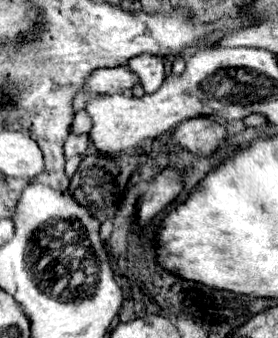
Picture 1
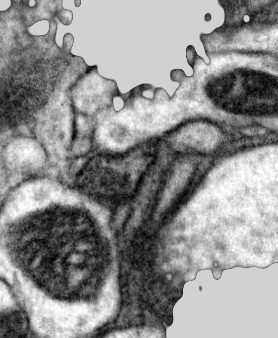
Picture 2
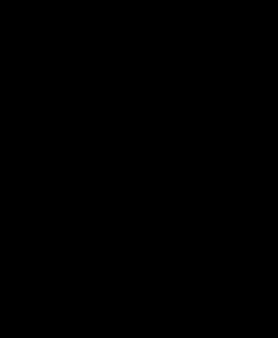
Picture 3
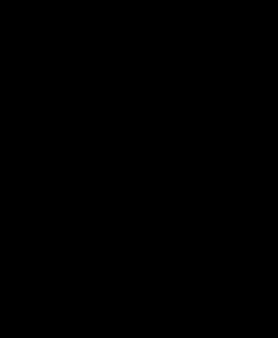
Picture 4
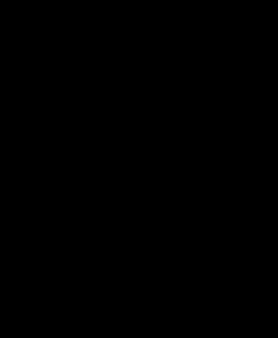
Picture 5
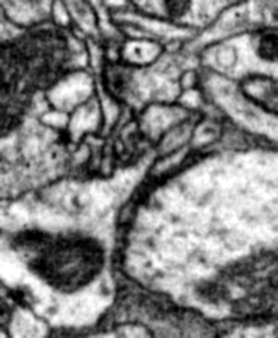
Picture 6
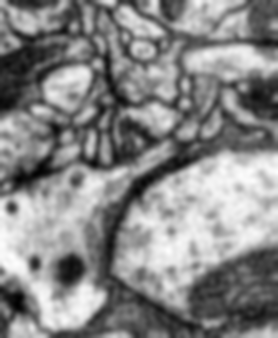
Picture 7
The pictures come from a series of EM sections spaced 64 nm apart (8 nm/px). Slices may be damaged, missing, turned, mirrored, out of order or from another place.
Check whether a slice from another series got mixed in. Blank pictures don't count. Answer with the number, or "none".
none

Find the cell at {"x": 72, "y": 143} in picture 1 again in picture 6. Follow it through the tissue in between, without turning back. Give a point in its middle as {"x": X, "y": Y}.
{"x": 88, "y": 119}

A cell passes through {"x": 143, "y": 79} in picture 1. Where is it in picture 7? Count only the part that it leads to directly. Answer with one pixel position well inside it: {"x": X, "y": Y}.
{"x": 139, "y": 50}

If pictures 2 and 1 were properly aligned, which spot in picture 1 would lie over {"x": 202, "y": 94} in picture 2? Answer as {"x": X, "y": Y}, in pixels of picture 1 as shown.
{"x": 197, "y": 91}

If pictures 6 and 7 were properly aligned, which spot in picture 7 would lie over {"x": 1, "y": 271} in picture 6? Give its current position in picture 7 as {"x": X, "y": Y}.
{"x": 2, "y": 276}

